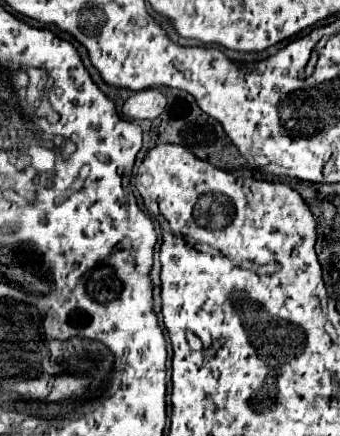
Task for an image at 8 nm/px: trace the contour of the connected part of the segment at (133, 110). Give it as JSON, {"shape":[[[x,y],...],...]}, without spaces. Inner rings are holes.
{"shape":[[[145,89],[145,91],[133,93],[125,101],[123,115],[129,119],[147,119],[152,121],[163,113],[165,105],[167,105],[167,101],[165,101],[165,97],[163,97],[161,91],[157,91],[157,89]]]}

